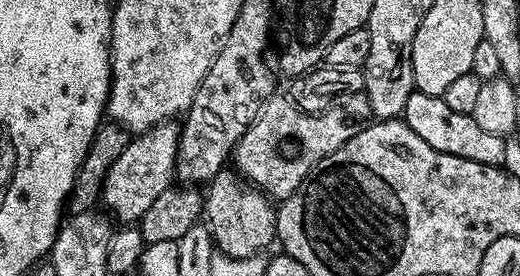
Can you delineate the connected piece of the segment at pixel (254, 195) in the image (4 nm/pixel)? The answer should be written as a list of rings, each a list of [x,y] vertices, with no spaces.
[[[224,170],[216,174],[205,188],[205,223],[215,239],[215,248],[234,260],[259,256],[276,243],[276,205],[238,171]]]

